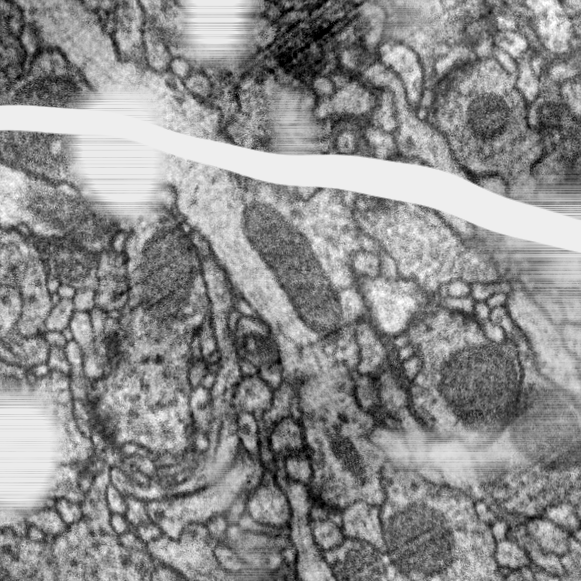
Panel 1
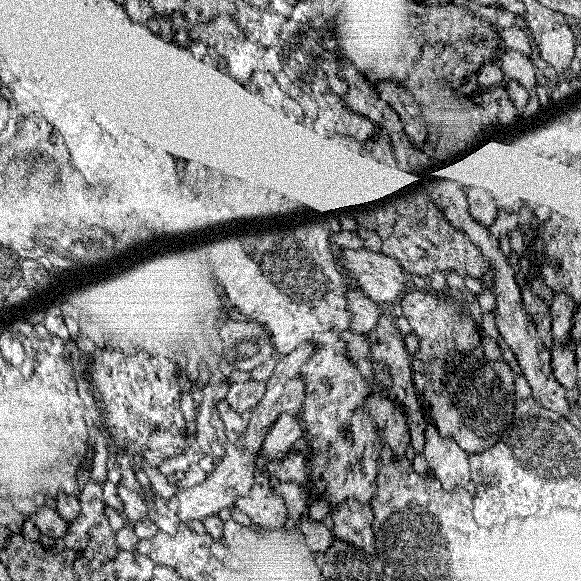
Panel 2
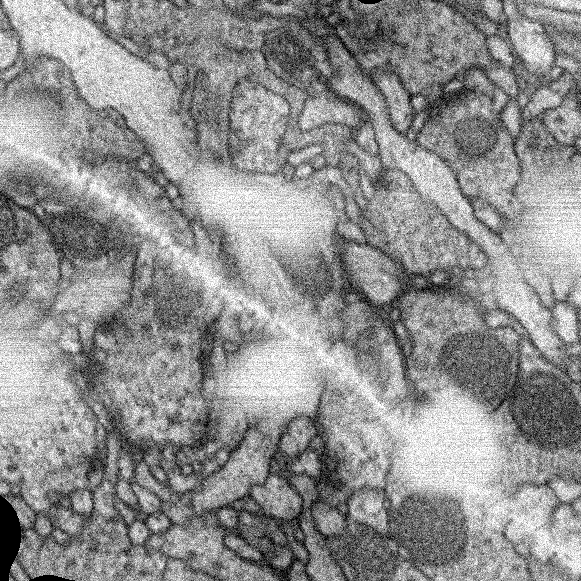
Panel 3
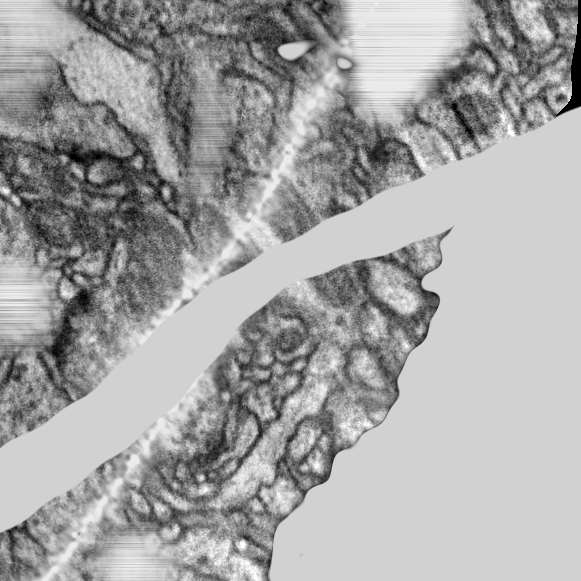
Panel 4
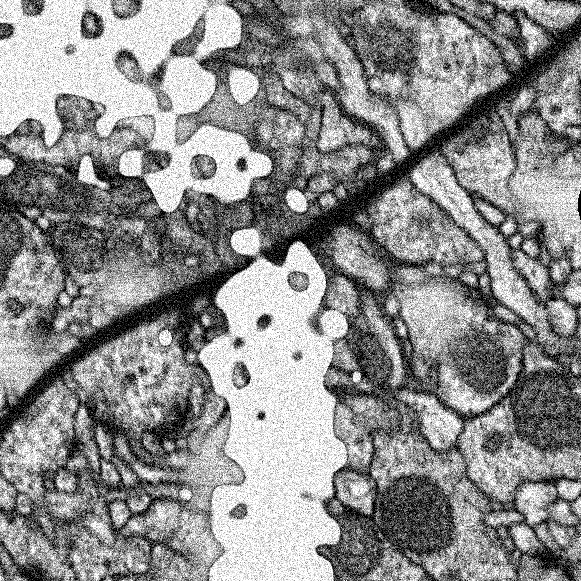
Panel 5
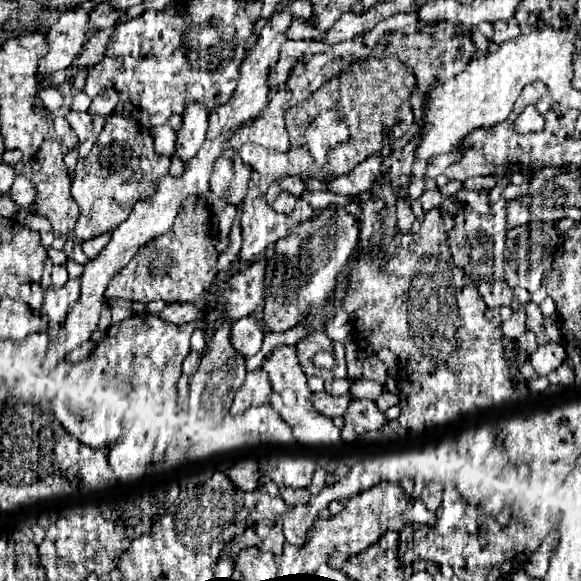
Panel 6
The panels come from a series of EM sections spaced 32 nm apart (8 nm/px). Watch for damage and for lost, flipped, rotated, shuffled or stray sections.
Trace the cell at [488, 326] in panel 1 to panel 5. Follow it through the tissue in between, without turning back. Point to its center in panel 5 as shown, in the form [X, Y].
[500, 313]

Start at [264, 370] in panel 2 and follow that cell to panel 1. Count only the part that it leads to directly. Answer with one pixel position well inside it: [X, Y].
[270, 375]

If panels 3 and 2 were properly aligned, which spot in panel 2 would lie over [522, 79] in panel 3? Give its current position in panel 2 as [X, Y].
[541, 72]

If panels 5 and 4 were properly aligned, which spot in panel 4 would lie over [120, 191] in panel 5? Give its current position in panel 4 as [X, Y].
[93, 169]

